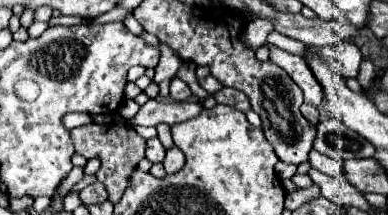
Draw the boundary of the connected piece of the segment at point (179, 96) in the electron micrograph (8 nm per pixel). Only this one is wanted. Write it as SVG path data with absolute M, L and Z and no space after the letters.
M175 77L171 81L171 99L173 101L185 101L187 97L191 97L191 89L187 87L185 81L181 81L179 77Z

